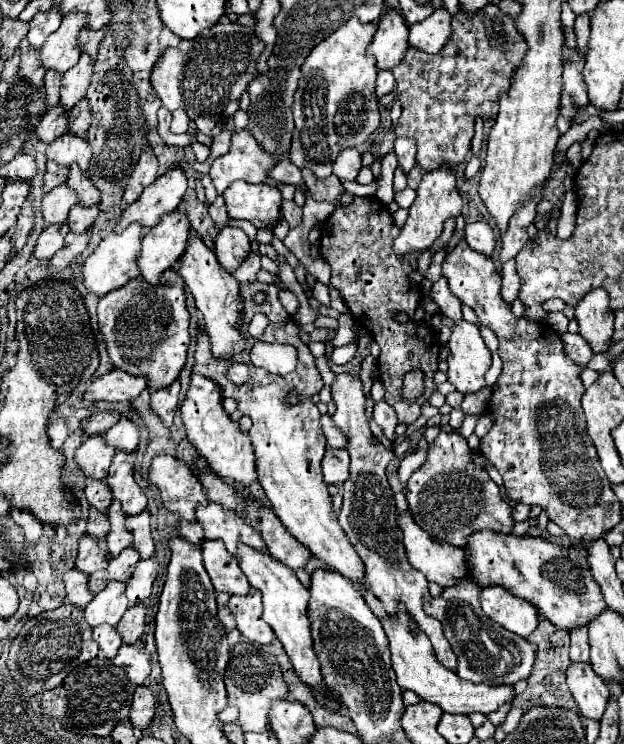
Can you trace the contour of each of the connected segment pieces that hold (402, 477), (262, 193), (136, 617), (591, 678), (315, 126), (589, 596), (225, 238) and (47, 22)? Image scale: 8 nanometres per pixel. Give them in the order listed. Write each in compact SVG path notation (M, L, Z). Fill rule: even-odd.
M420 438L417 455L405 457L398 468L398 477L401 483L406 484L411 474L418 470L426 461L428 442L426 438Z
M234 182L224 194L228 216L248 220L256 228L274 228L280 220L280 190L268 184Z
M142 604L130 606L124 612L122 620L116 624L116 630L122 636L124 644L136 644L138 642L138 638L144 632L144 616L146 616L146 608Z
M572 662L566 670L566 684L586 718L600 720L608 702L608 688L588 662Z
M350 18L342 28L326 36L302 64L302 78L292 104L296 130L290 144L290 158L298 168L312 170L316 178L330 176L338 152L362 144L380 124L380 110L374 94L378 68L366 54L374 34L374 22L362 24L358 18ZM324 142L330 154L324 154Z
M484 530L470 536L466 556L470 564L470 578L474 582L482 584L482 588L502 586L514 596L528 600L536 606L540 616L548 618L558 628L570 630L584 626L606 608L600 586L592 580L590 570L586 568L584 548L564 548L542 538Z
M224 226L214 238L214 252L218 262L228 272L234 272L242 264L242 260L248 256L250 240L242 228Z
M58 4L52 6L52 10L48 12L38 12L32 22L30 22L30 30L26 34L26 40L32 48L40 48L44 44L44 40L58 30L60 26L60 14L58 14Z

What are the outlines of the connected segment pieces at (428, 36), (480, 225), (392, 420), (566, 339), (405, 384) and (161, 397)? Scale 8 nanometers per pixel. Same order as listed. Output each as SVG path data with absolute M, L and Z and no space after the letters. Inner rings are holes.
M438 8L434 16L410 26L410 44L428 54L438 54L452 34L450 20L452 16L448 14L448 10Z
M470 222L470 224L466 224L464 236L466 236L468 244L474 250L478 250L486 256L490 256L494 246L496 246L496 236L494 236L494 230L490 228L488 222Z
M380 400L376 402L376 410L374 410L374 422L382 428L384 436L388 440L394 440L394 428L398 424L396 420L396 412L390 404L386 404L386 400Z
M566 332L566 334L562 334L560 338L562 338L562 342L564 342L564 352L566 352L566 356L570 356L576 364L586 366L586 364L590 362L590 358L592 358L592 348L590 348L590 344L586 344L586 340L584 340L580 334L570 334L570 332Z
M410 370L404 378L402 378L402 398L408 402L418 400L418 396L422 396L422 388L424 388L424 372L422 370Z
M176 380L172 386L158 390L152 394L152 412L162 420L162 424L168 428L174 420L176 408L178 408L178 392L180 392L180 382Z

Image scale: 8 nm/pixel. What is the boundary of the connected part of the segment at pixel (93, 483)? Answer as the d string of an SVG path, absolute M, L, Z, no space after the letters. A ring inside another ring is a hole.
M90 480L90 482L86 482L84 496L86 496L88 504L92 508L96 508L98 512L102 512L102 514L106 514L108 512L108 506L112 504L110 488L102 480Z

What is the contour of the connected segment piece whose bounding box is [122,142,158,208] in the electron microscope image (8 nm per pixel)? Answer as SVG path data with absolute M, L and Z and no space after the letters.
M146 142L142 152L140 152L140 158L138 158L138 164L126 184L126 190L124 190L124 196L122 196L122 208L130 206L132 202L136 202L142 194L142 190L152 184L154 180L158 178L158 162L156 162L156 154L152 150L152 146Z

